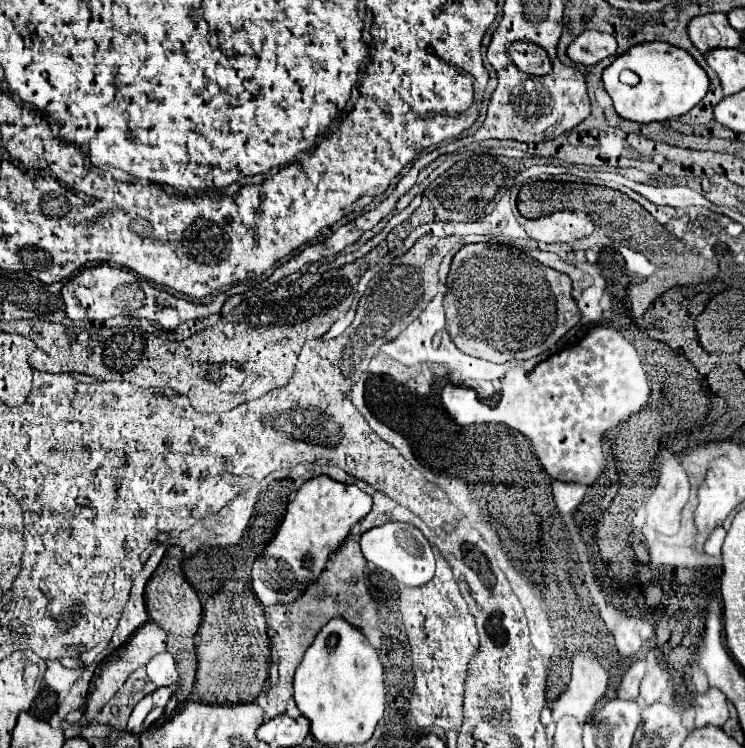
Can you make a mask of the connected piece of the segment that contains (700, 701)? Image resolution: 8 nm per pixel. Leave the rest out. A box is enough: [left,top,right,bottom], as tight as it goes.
[695,689,729,729]

